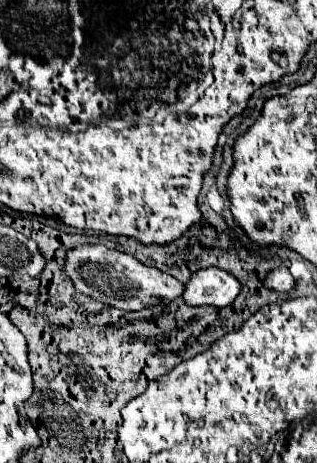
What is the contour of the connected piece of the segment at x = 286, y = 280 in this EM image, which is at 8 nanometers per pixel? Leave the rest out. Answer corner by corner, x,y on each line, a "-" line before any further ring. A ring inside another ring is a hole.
279,267
268,273
263,284
266,288
275,289
275,291
291,291
295,287
295,279
291,277
287,267

